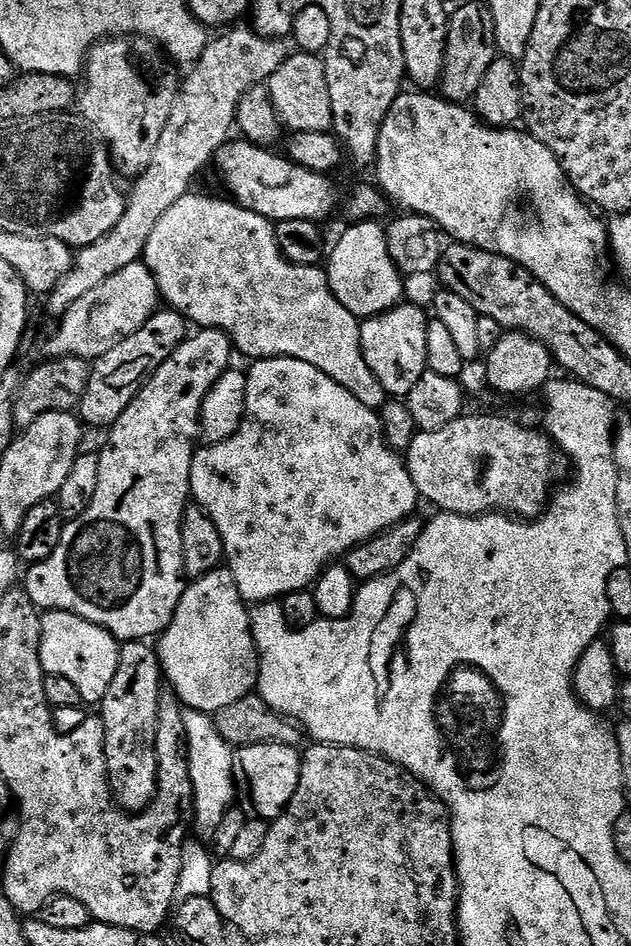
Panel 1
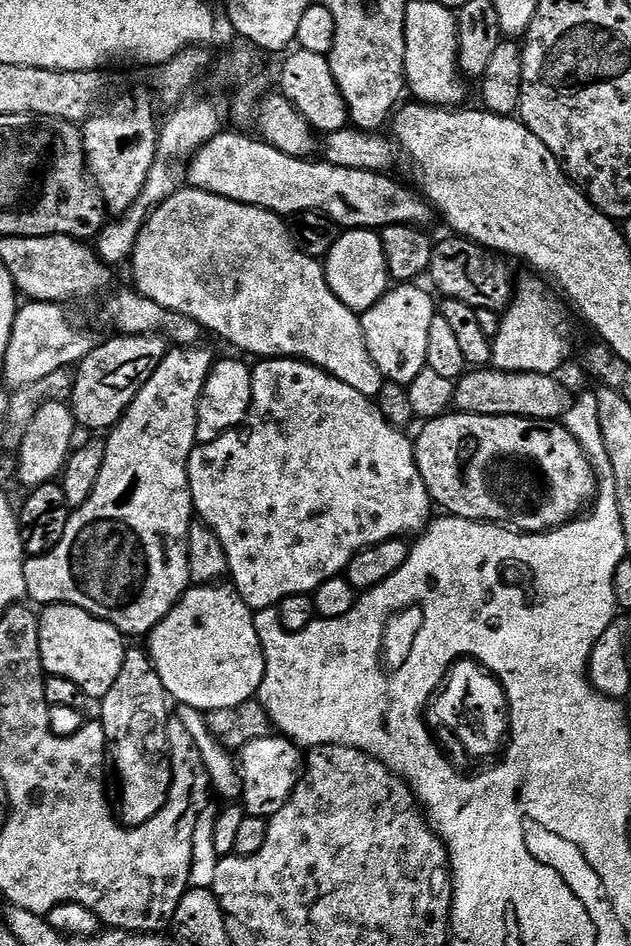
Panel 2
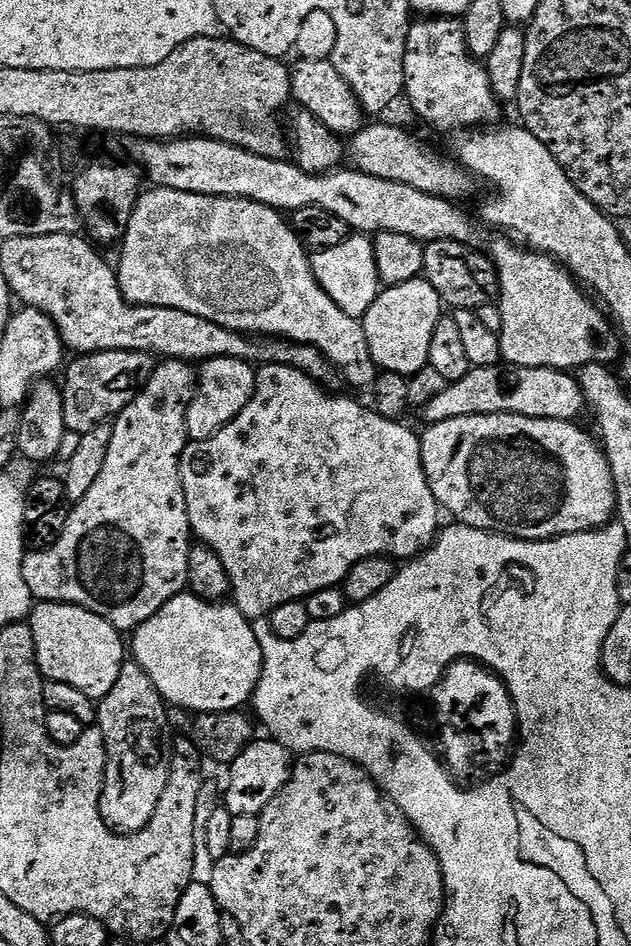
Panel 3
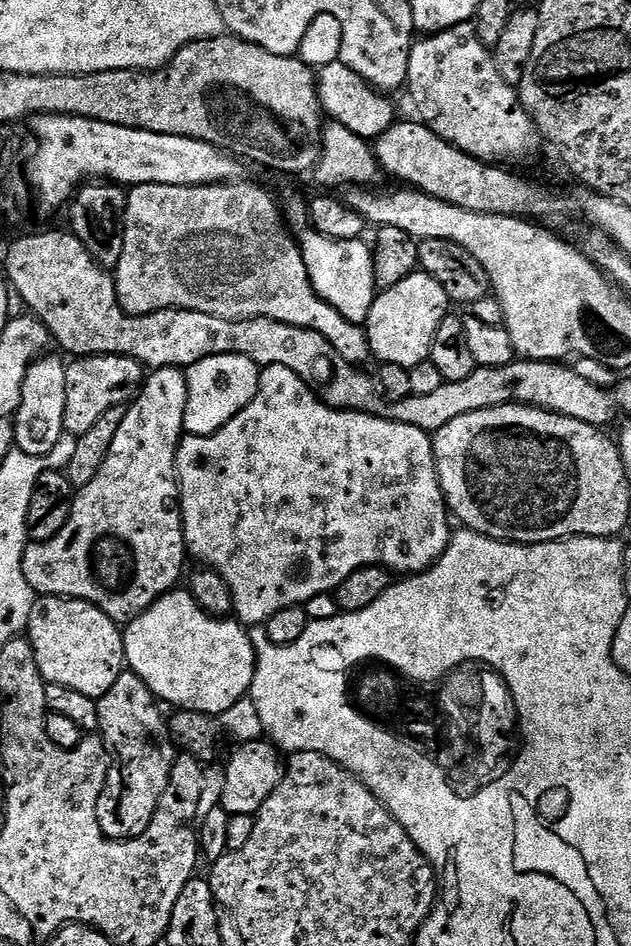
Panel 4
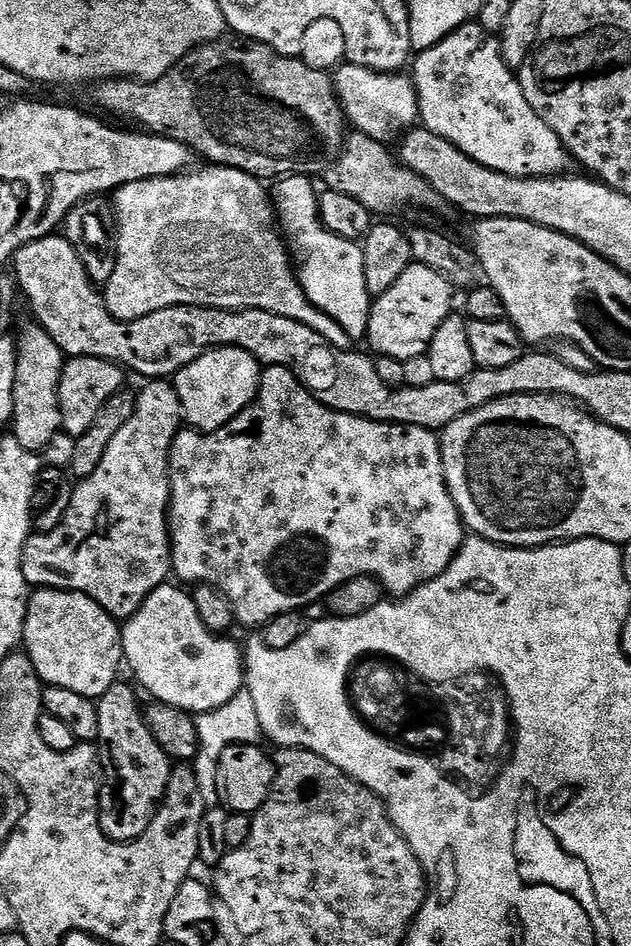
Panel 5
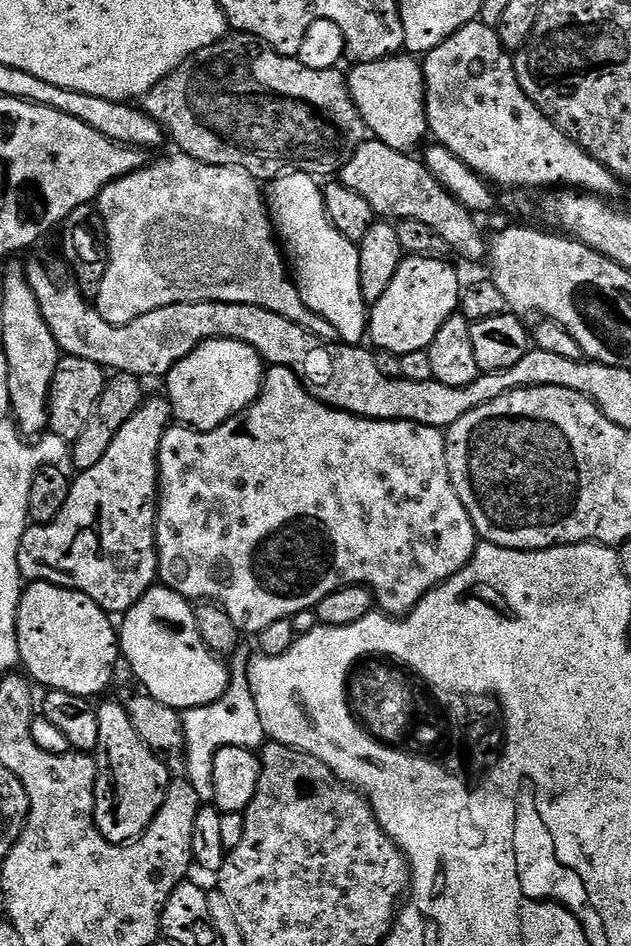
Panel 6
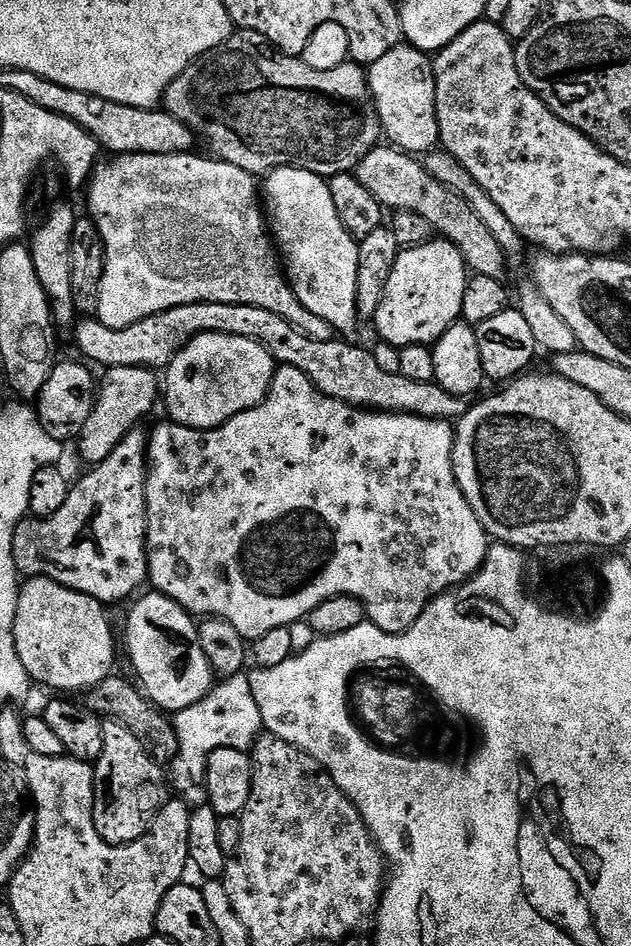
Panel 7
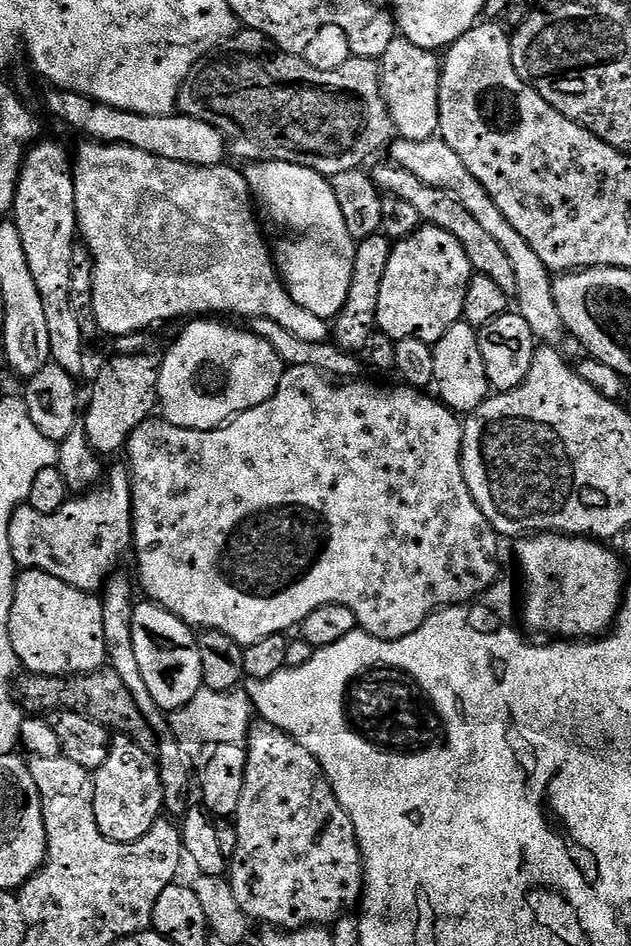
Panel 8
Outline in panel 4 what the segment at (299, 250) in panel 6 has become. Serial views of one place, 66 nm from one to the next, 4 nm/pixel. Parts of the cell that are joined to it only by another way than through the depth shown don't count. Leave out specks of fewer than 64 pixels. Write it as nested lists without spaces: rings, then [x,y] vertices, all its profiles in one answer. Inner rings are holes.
[[[302,199],[292,200],[286,208],[286,223],[294,233],[294,239],[300,246],[302,262],[308,271],[308,278],[316,293],[323,298],[342,318],[352,324],[367,325],[372,301],[378,295],[372,250],[363,239],[331,240],[318,234],[311,226],[306,226],[306,204]]]

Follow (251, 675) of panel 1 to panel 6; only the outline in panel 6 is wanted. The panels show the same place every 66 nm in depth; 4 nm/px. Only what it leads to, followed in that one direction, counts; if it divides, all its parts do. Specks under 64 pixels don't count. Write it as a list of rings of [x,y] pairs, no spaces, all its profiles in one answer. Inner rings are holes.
[[[153,586],[121,620],[118,635],[123,663],[132,667],[147,695],[177,710],[206,706],[223,698],[229,686],[229,665],[202,642],[193,605],[186,597]]]

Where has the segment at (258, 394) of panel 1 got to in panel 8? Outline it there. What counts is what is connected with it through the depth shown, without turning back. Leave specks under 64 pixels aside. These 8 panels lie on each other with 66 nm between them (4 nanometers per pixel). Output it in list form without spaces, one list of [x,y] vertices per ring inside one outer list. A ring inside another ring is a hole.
[[[288,366],[285,367],[278,390],[266,402],[262,402],[262,406],[254,406],[250,410],[246,410],[240,416],[235,416],[233,420],[228,421],[222,428],[212,428],[208,432],[199,432],[198,430],[190,430],[189,428],[175,428],[173,424],[168,423],[163,418],[149,418],[146,422],[142,422],[132,431],[126,445],[126,461],[127,467],[130,469],[132,478],[132,548],[134,556],[136,552],[136,572],[138,584],[144,587],[144,592],[149,601],[154,604],[160,604],[166,610],[170,610],[170,614],[174,614],[178,618],[182,618],[194,630],[211,630],[213,632],[221,632],[230,638],[234,638],[234,642],[242,645],[250,645],[254,642],[262,642],[262,638],[270,638],[271,636],[279,636],[287,633],[287,628],[295,629],[306,618],[306,614],[314,614],[314,610],[318,610],[327,604],[334,606],[346,606],[350,610],[354,610],[356,615],[356,623],[363,631],[368,632],[374,638],[379,640],[401,640],[410,634],[414,634],[426,623],[435,612],[441,612],[443,608],[453,608],[456,605],[471,605],[473,602],[479,601],[484,593],[501,579],[500,572],[500,544],[501,537],[490,526],[490,522],[486,518],[486,514],[482,514],[482,510],[478,510],[478,502],[474,502],[473,495],[470,494],[470,488],[466,484],[465,474],[462,472],[461,466],[461,446],[464,444],[464,429],[461,417],[453,412],[447,404],[439,399],[431,400],[428,394],[415,388],[407,386],[399,386],[400,388],[388,388],[383,392],[380,388],[371,388],[368,384],[356,384],[360,382],[340,382],[333,383],[329,377],[320,372],[316,368],[310,366]]]

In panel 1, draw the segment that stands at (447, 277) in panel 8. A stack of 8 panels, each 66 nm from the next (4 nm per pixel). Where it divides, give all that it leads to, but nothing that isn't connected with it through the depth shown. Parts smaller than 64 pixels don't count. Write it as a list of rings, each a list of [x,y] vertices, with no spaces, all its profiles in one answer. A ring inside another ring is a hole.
[[[401,302],[389,312],[381,312],[378,316],[369,316],[360,325],[360,345],[366,358],[366,366],[374,370],[374,378],[382,382],[385,393],[392,398],[406,398],[418,378],[428,371],[426,358],[426,330],[429,313],[424,312],[416,304]]]

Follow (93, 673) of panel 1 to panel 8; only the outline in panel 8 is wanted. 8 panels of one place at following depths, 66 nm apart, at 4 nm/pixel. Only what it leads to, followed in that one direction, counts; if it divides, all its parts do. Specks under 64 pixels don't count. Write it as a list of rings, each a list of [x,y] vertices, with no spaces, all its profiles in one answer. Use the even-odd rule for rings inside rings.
[[[33,568],[21,571],[14,586],[14,602],[10,606],[8,633],[14,654],[29,673],[38,676],[79,676],[82,672],[96,672],[105,667],[106,634],[102,631],[101,597],[83,592],[58,578]]]

